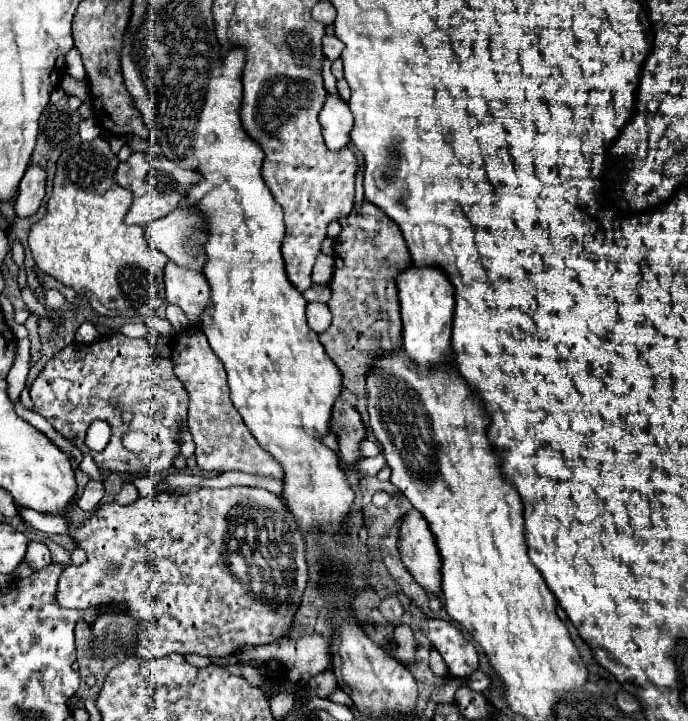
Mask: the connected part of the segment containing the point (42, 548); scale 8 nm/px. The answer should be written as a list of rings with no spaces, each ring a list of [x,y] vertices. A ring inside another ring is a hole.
[[[30,541],[24,561],[26,561],[32,569],[42,569],[42,567],[46,567],[46,565],[50,563],[50,551],[48,551],[46,545],[42,545],[42,543],[38,543],[38,541]]]

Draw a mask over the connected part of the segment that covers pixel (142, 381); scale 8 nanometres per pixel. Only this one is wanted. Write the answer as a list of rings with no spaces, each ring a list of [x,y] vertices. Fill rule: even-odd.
[[[112,335],[106,339],[98,339],[94,343],[74,341],[74,343],[66,345],[40,371],[40,375],[36,377],[36,381],[30,387],[30,399],[34,403],[34,411],[40,413],[76,449],[92,455],[92,459],[96,461],[96,465],[100,469],[128,473],[128,475],[140,473],[144,469],[148,469],[150,473],[160,473],[160,471],[170,469],[172,461],[180,455],[180,445],[182,445],[180,431],[188,423],[188,393],[184,391],[184,383],[180,383],[180,379],[176,379],[172,361],[162,355],[156,355],[146,339],[128,339],[124,335]],[[122,411],[132,413],[130,425],[122,423]],[[94,419],[106,419],[112,427],[112,439],[102,453],[92,453],[84,445],[84,433]],[[130,431],[144,431],[152,439],[152,445],[146,451],[142,451],[138,457],[134,451],[128,451],[122,445],[122,437]]]

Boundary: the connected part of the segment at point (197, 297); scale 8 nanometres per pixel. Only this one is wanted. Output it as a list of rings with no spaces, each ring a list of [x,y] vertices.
[[[168,261],[164,269],[164,283],[166,283],[166,301],[178,305],[188,317],[188,321],[200,323],[204,307],[208,307],[208,303],[212,301],[212,291],[204,281],[204,275]]]

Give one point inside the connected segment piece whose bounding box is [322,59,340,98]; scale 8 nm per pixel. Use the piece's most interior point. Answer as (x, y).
(329, 80)

